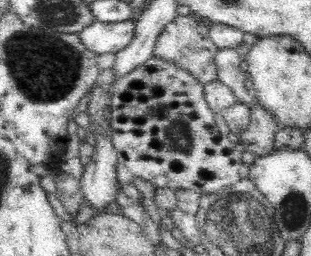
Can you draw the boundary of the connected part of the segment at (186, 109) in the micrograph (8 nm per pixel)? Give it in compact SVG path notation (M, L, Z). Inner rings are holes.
M150 56L148 60L144 61L144 64L140 64L136 70L122 74L122 78L118 78L115 81L115 92L110 104L110 138L112 139L112 145L116 149L117 159L120 164L124 164L127 170L132 175L150 182L156 188L174 188L180 190L193 190L203 194L212 194L226 188L226 186L232 186L244 178L249 178L249 165L242 161L242 153L234 150L234 144L228 139L226 135L222 135L222 132L218 129L214 119L214 112L211 111L209 104L206 101L206 94L204 93L204 84L200 84L187 70L178 68L173 62L168 62L163 58L156 58Z

